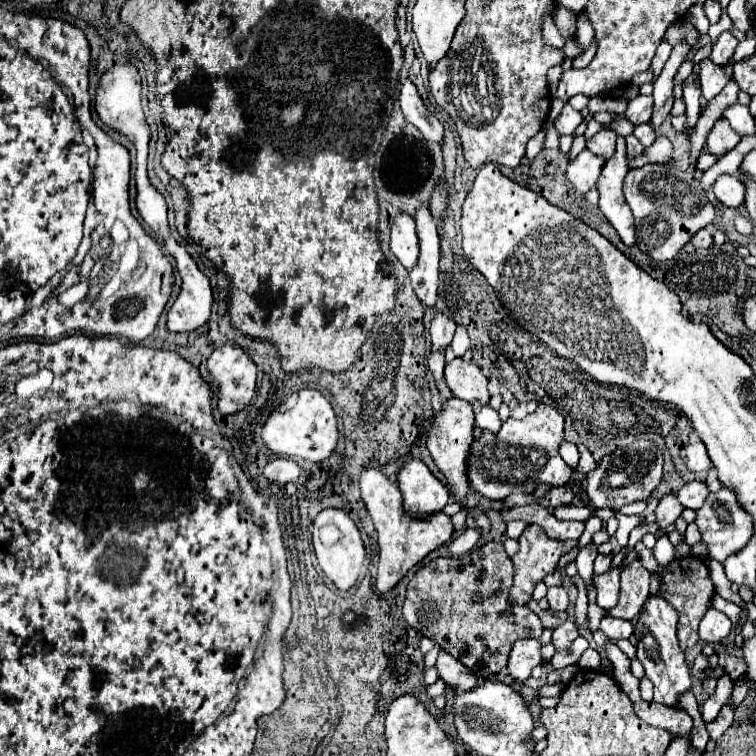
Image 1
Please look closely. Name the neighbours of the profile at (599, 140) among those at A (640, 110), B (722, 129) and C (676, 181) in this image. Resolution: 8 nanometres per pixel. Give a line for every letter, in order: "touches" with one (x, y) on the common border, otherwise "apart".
A: apart
B: apart
C: apart

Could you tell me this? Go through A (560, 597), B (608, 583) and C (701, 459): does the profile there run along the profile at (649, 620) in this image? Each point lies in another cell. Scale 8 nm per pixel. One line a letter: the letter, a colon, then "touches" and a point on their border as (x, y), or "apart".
A: apart
B: apart
C: apart

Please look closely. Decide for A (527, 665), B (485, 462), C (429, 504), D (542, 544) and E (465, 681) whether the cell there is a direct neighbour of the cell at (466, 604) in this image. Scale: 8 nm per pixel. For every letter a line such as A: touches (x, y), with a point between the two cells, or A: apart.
A: touches (514, 644)
B: apart
C: apart
D: touches (511, 586)
E: touches (461, 662)

